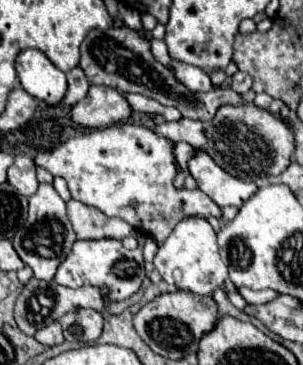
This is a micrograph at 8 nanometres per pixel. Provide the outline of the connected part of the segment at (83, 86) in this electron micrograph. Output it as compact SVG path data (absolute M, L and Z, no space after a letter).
M79 66L67 72L67 84L69 84L69 88L67 88L67 94L65 94L63 102L61 102L61 106L77 104L79 100L85 98L87 90L89 90L89 82L87 82L87 78L85 78L85 74L83 74L83 70Z

